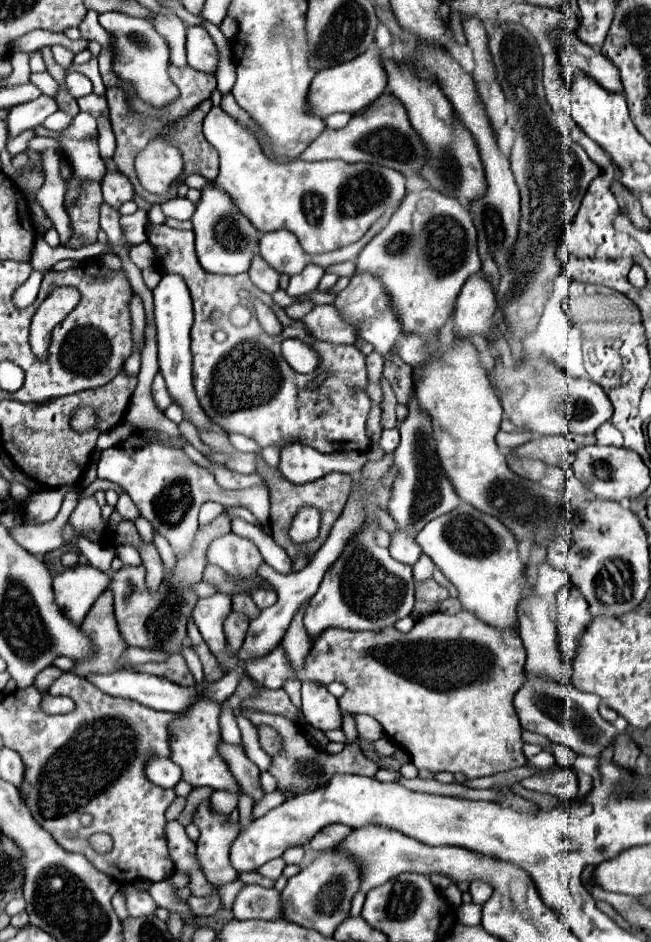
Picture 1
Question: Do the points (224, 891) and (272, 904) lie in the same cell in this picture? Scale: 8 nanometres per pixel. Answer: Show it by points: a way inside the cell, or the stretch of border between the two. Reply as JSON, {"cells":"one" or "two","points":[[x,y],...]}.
{"cells":"two","points":[[232,911],[236,897],[238,896],[239,892],[244,888],[245,885]]}

